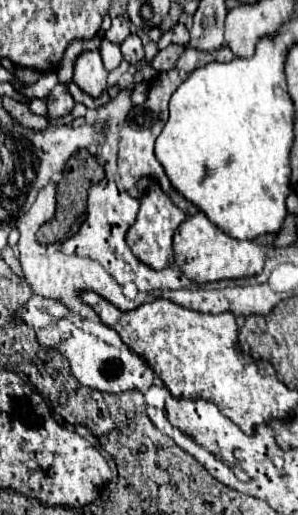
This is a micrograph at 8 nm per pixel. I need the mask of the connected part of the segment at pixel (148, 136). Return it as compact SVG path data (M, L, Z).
M224 46L224 48L220 48L220 50L214 50L214 52L200 52L200 50L194 50L194 48L186 48L186 52L180 56L178 64L176 64L172 70L160 72L160 74L154 78L154 82L150 84L150 92L148 92L146 102L140 104L140 106L134 106L134 108L130 110L130 114L128 114L128 118L126 118L126 124L124 124L124 128L120 130L120 152L118 152L117 165L120 178L122 178L122 182L126 184L126 188L136 188L138 178L150 176L150 178L156 178L156 180L160 182L162 190L164 190L164 192L172 198L172 202L176 202L176 206L180 206L188 216L192 216L192 214L198 212L198 208L196 208L192 202L188 202L178 190L174 190L174 186L170 184L170 180L168 180L168 176L166 176L166 172L164 172L164 168L162 168L162 164L160 164L160 162L156 160L156 156L154 156L154 142L156 142L158 134L162 132L162 128L164 128L166 122L168 122L168 102L170 102L172 94L176 92L176 88L178 88L196 68L202 68L202 66L206 66L206 64L210 64L210 62L230 62L230 60L234 60L234 54L232 54L232 50L230 50L228 46Z

